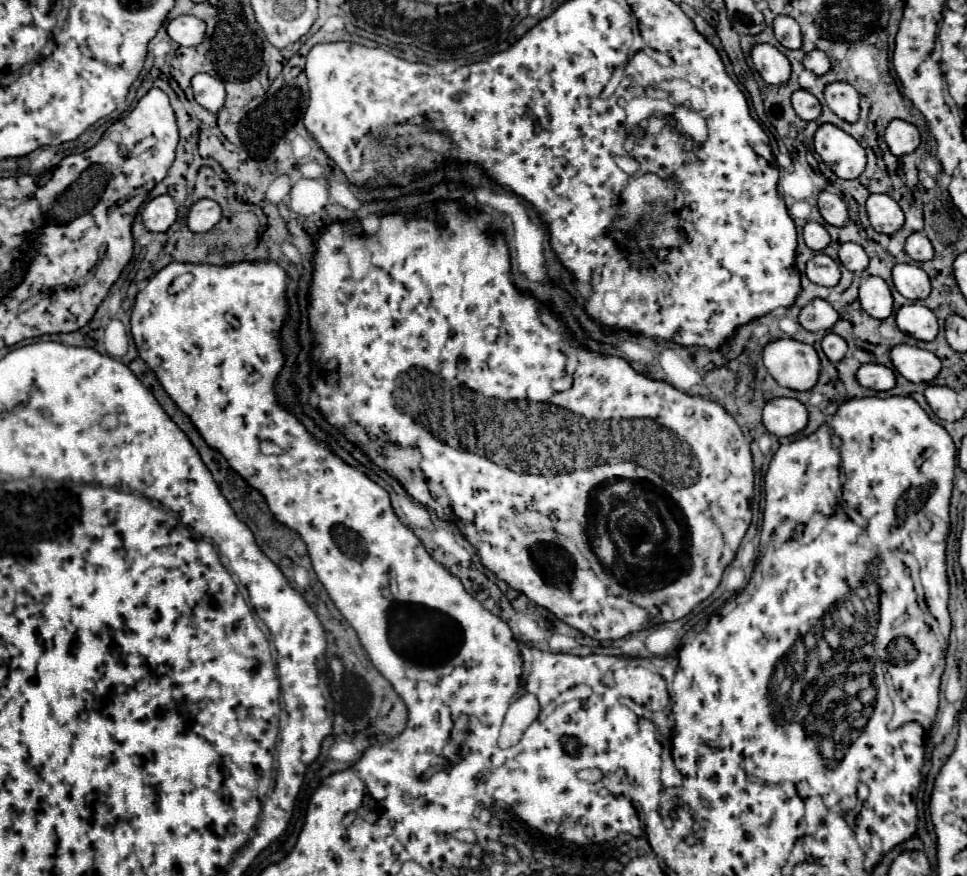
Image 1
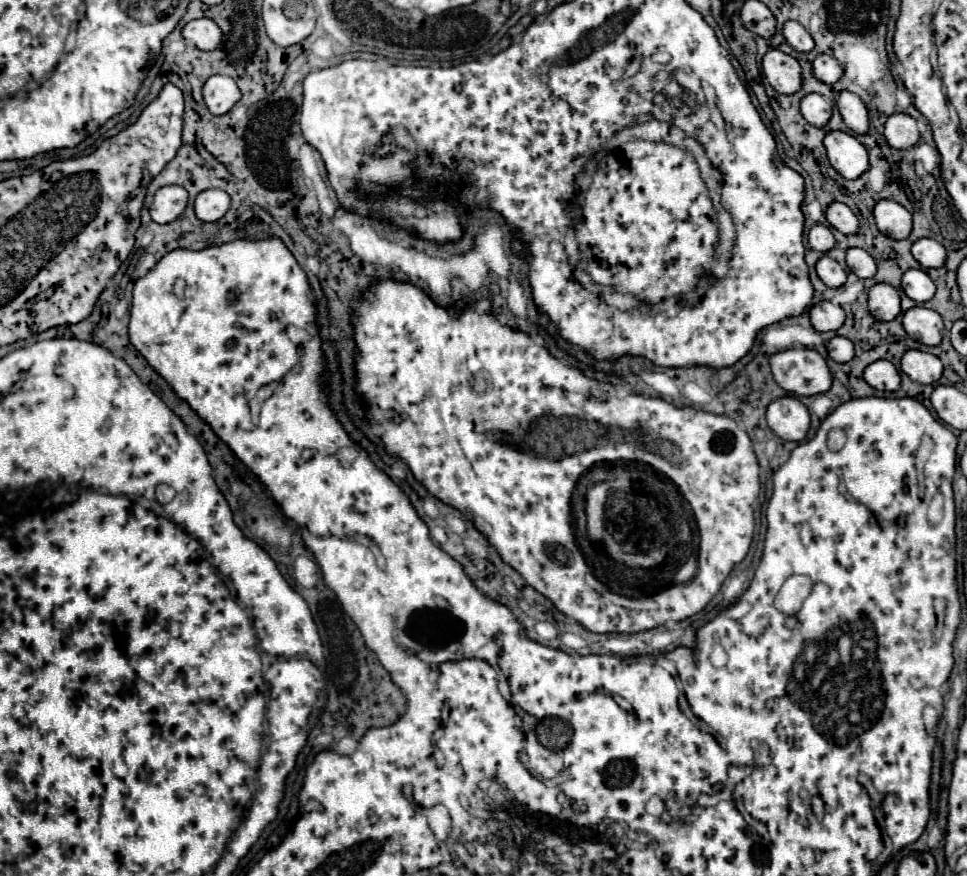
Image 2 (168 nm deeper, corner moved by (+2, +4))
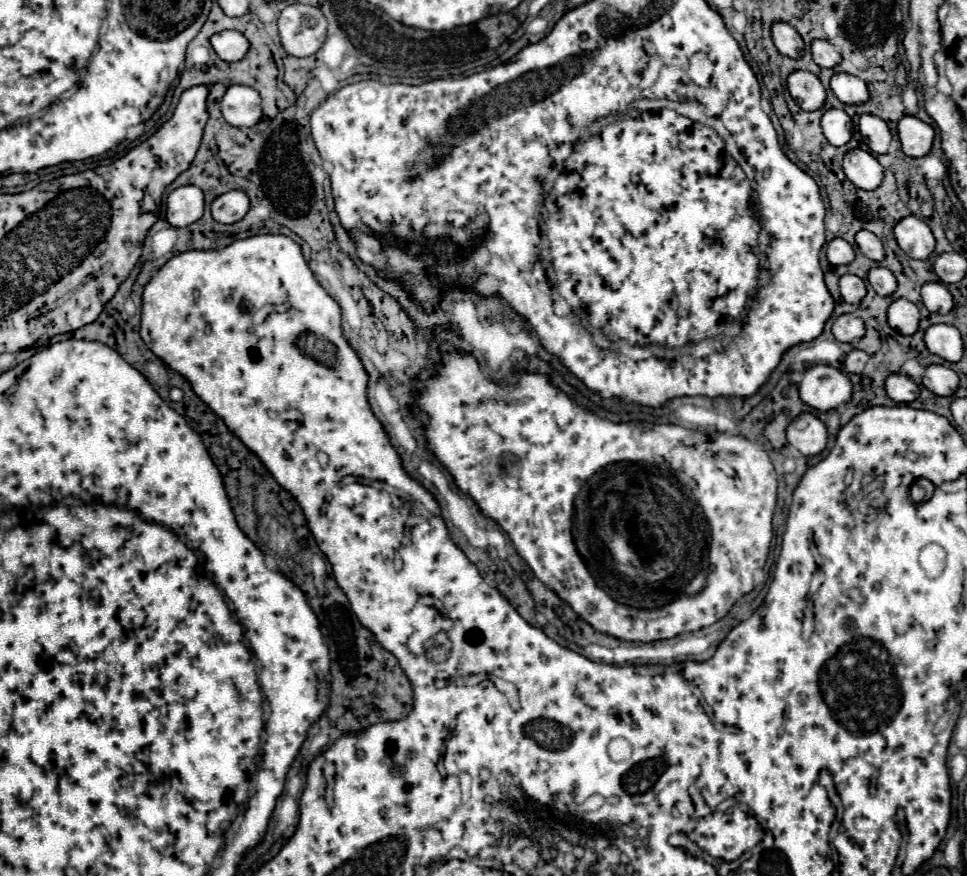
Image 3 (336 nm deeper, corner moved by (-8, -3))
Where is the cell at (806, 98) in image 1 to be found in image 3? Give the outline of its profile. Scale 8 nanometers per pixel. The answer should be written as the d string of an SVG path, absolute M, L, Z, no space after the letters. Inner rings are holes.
M830 109L822 117L822 131L832 145L842 147L852 139L854 123L842 109Z

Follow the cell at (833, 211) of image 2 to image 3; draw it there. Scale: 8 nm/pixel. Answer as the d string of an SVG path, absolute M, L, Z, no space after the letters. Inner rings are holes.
M866 229L858 231L856 243L858 243L860 251L862 251L868 259L878 261L878 263L884 259L884 245L882 245L882 241L880 241L874 233L870 233L870 231L866 231Z

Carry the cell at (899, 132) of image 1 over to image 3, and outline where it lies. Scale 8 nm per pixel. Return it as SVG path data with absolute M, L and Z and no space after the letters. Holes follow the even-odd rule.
M906 115L898 121L898 137L906 155L924 157L932 147L934 129L918 117Z

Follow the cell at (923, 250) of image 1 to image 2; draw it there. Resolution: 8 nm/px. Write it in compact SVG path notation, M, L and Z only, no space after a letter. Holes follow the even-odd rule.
M920 238L912 244L912 256L922 268L940 268L946 260L946 250L934 238Z

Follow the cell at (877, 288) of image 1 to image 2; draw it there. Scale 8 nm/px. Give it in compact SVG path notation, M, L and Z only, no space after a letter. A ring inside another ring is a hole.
M874 284L868 290L868 308L876 320L894 320L900 314L900 296L890 284Z

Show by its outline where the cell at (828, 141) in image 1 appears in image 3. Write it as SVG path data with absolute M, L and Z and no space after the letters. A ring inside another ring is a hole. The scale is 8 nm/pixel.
M862 149L844 155L844 173L858 189L878 189L884 179L884 169L878 159Z

